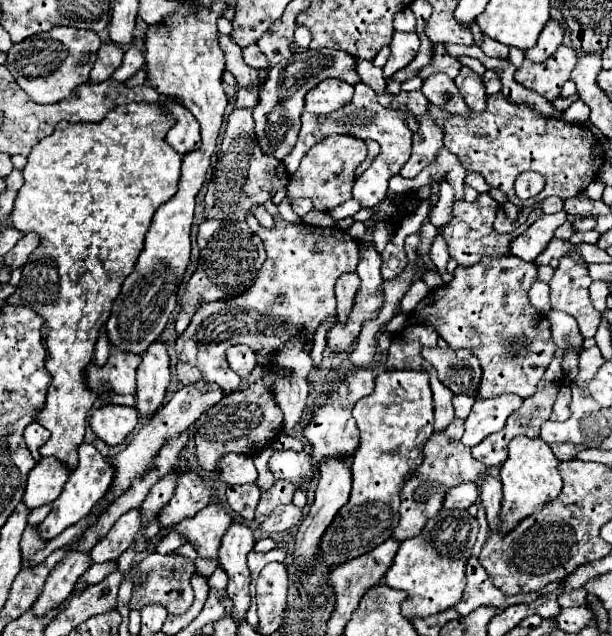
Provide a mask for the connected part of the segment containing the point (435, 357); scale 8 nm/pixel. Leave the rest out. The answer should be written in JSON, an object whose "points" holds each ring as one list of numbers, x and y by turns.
{"points":[[423,348,421,356,439,372,439,380,455,394,475,396,481,380,479,360,469,350]]}

